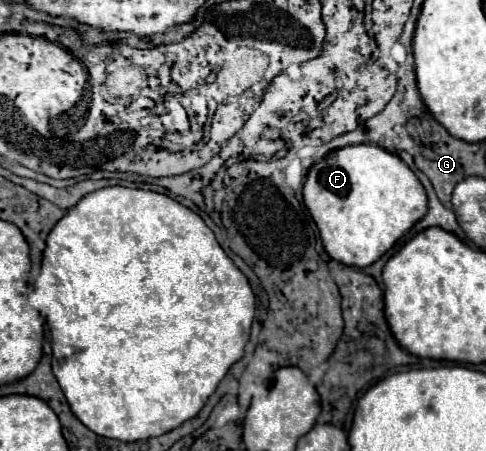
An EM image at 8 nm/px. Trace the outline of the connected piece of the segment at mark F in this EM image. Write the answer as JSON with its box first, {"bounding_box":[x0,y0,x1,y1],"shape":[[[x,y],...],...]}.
{"bounding_box":[302,143,428,267],"shape":[[[372,143],[336,149],[314,163],[302,197],[320,231],[324,251],[352,267],[368,267],[378,261],[428,209],[426,191],[412,169],[396,153]]]}

